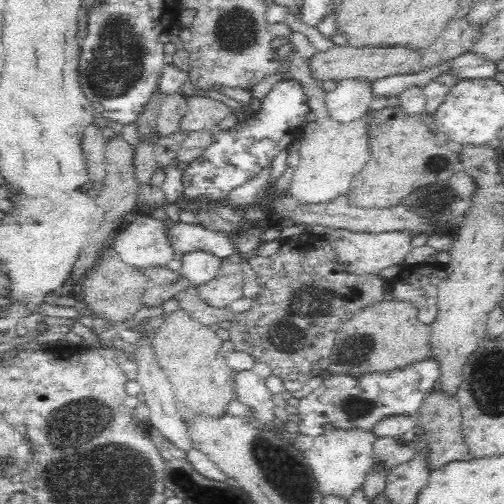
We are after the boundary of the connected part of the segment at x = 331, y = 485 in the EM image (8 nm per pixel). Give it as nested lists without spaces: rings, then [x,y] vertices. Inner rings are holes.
[[[334,430],[313,440],[313,445],[305,452],[318,494],[324,498],[337,498],[348,502],[366,480],[372,463],[371,446],[376,435],[361,434],[355,430]]]

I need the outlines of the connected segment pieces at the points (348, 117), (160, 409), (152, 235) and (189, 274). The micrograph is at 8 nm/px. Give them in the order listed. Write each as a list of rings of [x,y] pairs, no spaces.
[[[348,80],[327,93],[324,100],[329,122],[348,124],[366,117],[366,112],[370,110],[369,102],[372,100],[368,85],[368,82]]]
[[[143,339],[137,342],[136,348],[137,350],[134,353],[138,355],[138,371],[135,381],[139,384],[140,394],[143,395],[143,399],[149,407],[149,421],[151,422],[151,426],[158,430],[174,448],[187,453],[189,450],[194,449],[194,443],[192,442],[187,425],[178,416],[171,384],[157,365],[151,353],[150,339]]]
[[[146,213],[120,234],[111,236],[108,245],[126,265],[140,273],[148,268],[165,268],[175,253],[168,247],[163,230],[172,224],[152,219]]]
[[[204,252],[186,254],[181,261],[180,269],[176,272],[188,281],[190,287],[196,289],[214,280],[221,264],[221,260],[216,256]]]

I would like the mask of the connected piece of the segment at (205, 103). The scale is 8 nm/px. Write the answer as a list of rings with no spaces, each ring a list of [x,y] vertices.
[[[191,96],[187,99],[187,111],[182,117],[180,130],[183,133],[198,133],[202,130],[212,131],[226,120],[233,110],[211,97]]]

